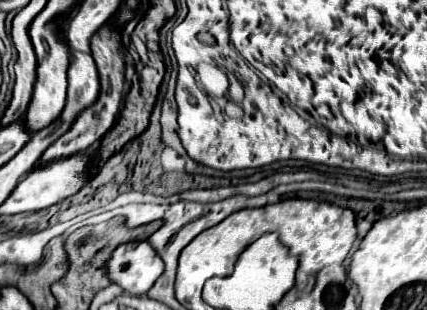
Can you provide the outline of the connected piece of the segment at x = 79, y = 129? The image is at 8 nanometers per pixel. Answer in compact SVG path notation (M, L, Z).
M103 25L97 31L97 35L93 35L93 39L91 39L91 55L97 63L97 71L99 71L99 79L101 79L101 95L97 97L97 101L91 107L81 111L81 115L73 121L73 127L69 127L69 131L65 135L61 135L61 139L57 139L53 145L49 145L45 155L41 155L41 159L37 161L37 167L41 167L41 163L49 163L49 159L61 159L61 155L73 155L73 151L85 151L85 147L93 147L97 141L101 141L101 137L115 123L123 87L125 87L125 55L123 55L121 35L115 29Z

